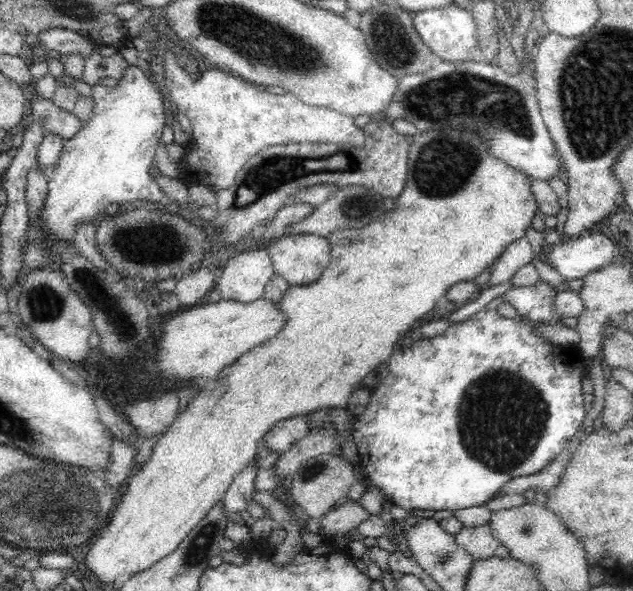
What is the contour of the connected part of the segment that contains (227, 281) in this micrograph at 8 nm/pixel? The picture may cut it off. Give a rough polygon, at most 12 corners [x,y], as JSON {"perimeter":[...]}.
{"perimeter":[[265,246],[230,259],[217,297],[252,305],[275,272]]}

